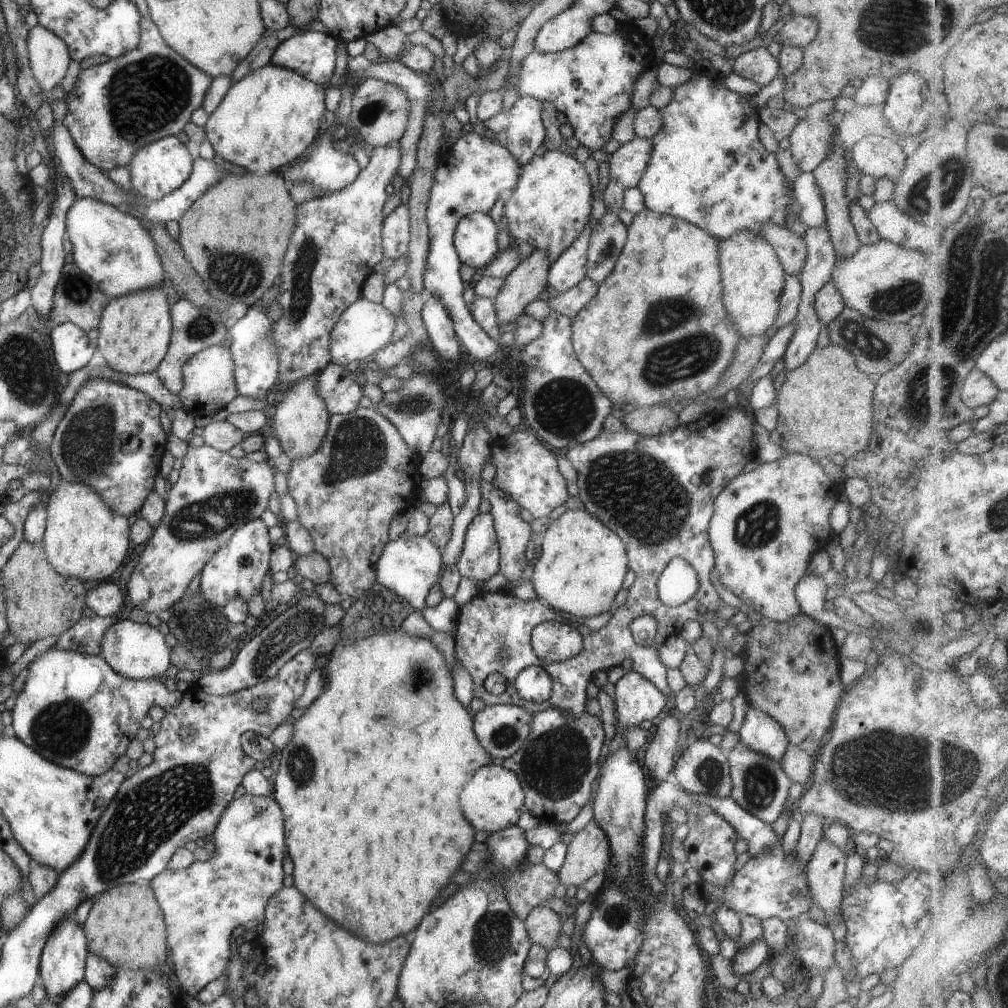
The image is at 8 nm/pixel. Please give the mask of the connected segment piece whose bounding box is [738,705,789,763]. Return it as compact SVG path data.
M749 705L738 730L739 742L753 752L780 762L789 742L781 725L768 714Z

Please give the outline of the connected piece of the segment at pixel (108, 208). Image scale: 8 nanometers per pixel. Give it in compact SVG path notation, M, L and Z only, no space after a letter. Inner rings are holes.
M76 197L67 209L65 223L65 235L71 243L73 263L85 273L99 290L109 298L117 298L141 289L159 287L165 279L164 270L160 263L155 243L152 241L149 231L141 224L138 218L125 212L120 212L117 207L99 202L98 200Z

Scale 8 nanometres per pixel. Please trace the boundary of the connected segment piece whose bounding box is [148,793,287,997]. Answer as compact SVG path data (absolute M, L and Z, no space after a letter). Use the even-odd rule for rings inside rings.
M244 793L240 798L231 799L221 813L215 830L214 848L217 856L205 861L195 859L183 870L163 869L148 880L155 900L164 914L166 943L173 960L174 974L183 995L193 997L209 981L224 972L231 954L229 943L233 928L240 926L243 931L257 929L264 918L264 908L269 897L283 886L281 864L286 854L283 817L279 805L272 796L253 796Z

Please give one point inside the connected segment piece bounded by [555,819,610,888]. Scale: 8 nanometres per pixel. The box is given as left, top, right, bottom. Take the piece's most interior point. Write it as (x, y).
(587, 853)

